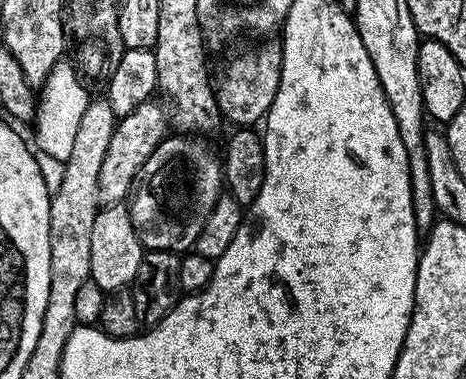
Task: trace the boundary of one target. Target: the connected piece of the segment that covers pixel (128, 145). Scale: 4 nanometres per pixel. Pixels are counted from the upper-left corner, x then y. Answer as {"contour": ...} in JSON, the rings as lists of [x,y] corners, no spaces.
{"contour":[[[149,99],[134,107],[125,117],[119,118],[114,135],[110,135],[110,147],[106,159],[102,159],[102,171],[98,174],[98,191],[104,205],[119,205],[132,192],[132,184],[146,159],[157,149],[169,128],[166,109],[163,104]]]}

